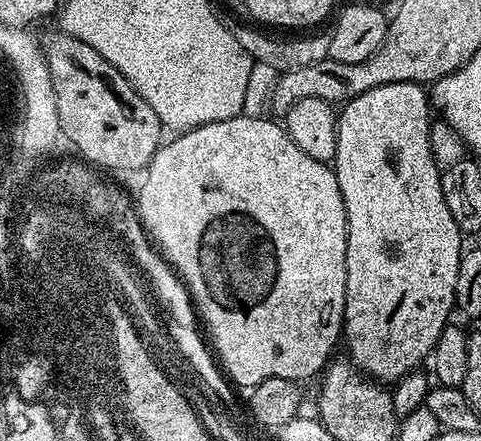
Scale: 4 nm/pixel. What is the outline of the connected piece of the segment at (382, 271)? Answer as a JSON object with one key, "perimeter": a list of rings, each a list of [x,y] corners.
{"perimeter":[[[413,81],[406,83],[390,83],[382,87],[374,87],[374,91],[366,91],[354,99],[343,102],[336,119],[336,160],[334,168],[338,187],[342,191],[342,199],[348,216],[348,238],[346,239],[346,307],[344,308],[343,336],[348,337],[348,349],[351,360],[357,369],[380,383],[396,383],[401,377],[419,370],[438,343],[438,335],[450,323],[448,317],[456,309],[456,284],[458,283],[458,267],[462,252],[462,234],[458,223],[454,223],[454,215],[450,215],[450,207],[442,199],[441,168],[436,164],[432,148],[428,142],[430,132],[430,97],[424,85],[415,85]]]}

